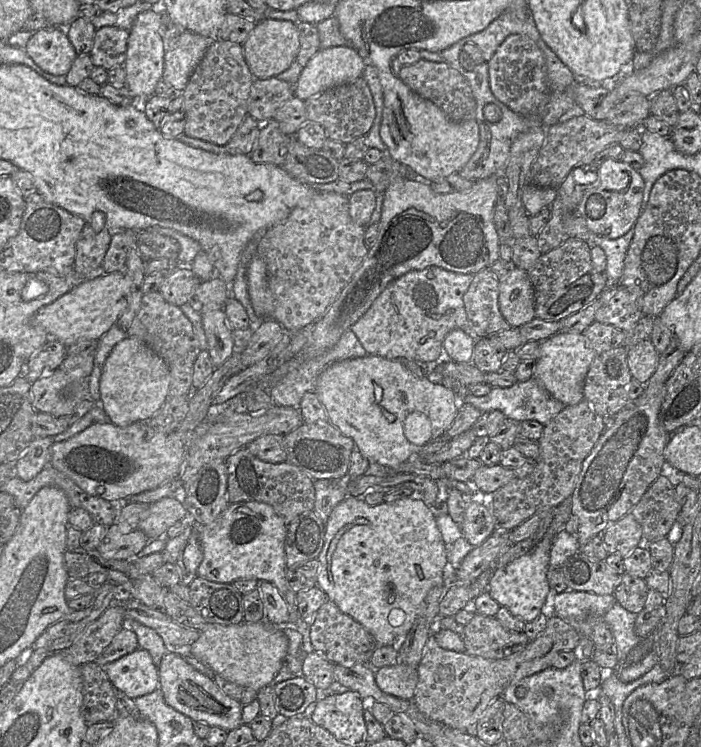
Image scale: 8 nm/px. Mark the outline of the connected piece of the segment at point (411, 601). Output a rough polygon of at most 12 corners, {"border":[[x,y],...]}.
{"border":[[347,496],[316,585],[397,646],[456,571],[419,498]]}

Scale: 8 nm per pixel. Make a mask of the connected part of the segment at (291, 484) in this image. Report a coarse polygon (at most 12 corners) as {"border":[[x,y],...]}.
{"border":[[247,448],[227,457],[230,504],[267,503],[286,525],[314,509],[314,480]]}

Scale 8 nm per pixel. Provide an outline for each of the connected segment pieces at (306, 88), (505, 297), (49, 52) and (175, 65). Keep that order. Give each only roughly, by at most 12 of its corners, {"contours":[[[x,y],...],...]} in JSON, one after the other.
{"contours":[[[352,46],[320,49],[303,68],[294,95],[307,100],[362,77]],[[527,271],[499,281],[499,310],[512,328],[535,318]],[[66,28],[34,32],[24,50],[66,76],[78,56]],[[185,30],[162,80],[183,93],[212,42]]]}

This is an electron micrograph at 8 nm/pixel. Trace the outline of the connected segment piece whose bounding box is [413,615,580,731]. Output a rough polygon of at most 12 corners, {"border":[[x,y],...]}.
{"border":[[556,615],[523,651],[486,659],[431,635],[413,701],[429,718],[471,731],[508,685],[574,651]]}

